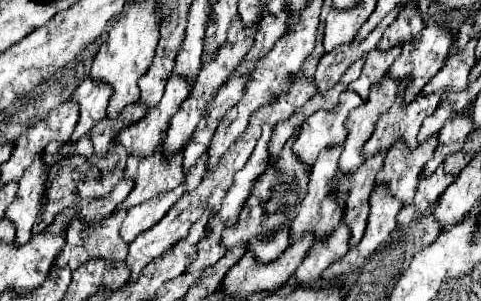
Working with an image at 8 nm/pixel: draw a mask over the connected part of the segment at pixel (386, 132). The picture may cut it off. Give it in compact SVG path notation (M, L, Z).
M406 81L400 85L400 93L396 103L390 107L388 113L382 115L382 119L376 123L376 129L372 133L372 137L366 141L364 151L362 151L362 159L366 161L368 157L372 157L374 153L380 151L388 151L394 147L396 141L404 141L408 149L416 149L416 135L422 127L422 121L426 117L430 117L438 103L440 103L440 93L436 95L428 95L428 97L416 97L410 105L402 105L402 91L406 87Z

